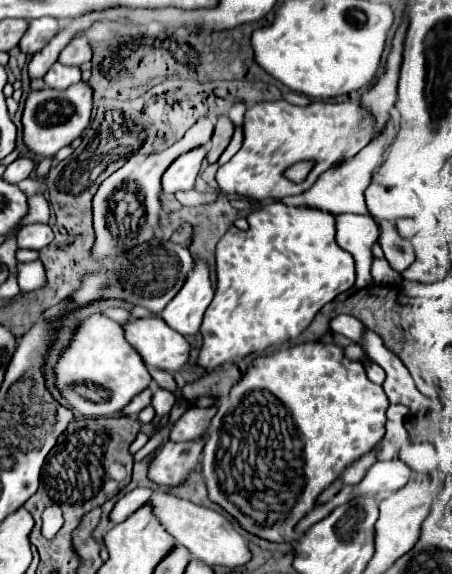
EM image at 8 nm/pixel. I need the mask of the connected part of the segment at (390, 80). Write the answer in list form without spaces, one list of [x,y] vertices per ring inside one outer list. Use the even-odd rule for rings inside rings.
[[[399,29],[393,39],[393,51],[389,53],[385,75],[361,97],[361,103],[377,115],[377,131],[383,129],[397,99],[397,73],[401,65],[401,43],[403,43],[403,37]]]

